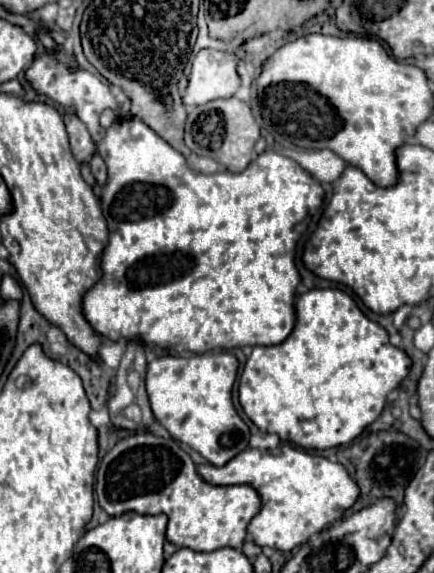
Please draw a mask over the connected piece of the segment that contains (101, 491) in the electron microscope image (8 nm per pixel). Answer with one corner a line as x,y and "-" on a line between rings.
136,433
124,437
116,447
112,447
104,459
100,461
96,473
94,491
98,495
100,507
110,515
122,515
126,511
136,511
142,515
168,515
168,531
166,539
178,547
188,547
194,551
216,551
220,547
234,547
240,549
246,539
246,527
250,519
260,511
262,501
254,487
250,485
212,485
206,483
196,469
196,463
190,455
178,445
176,439
160,437
152,433

